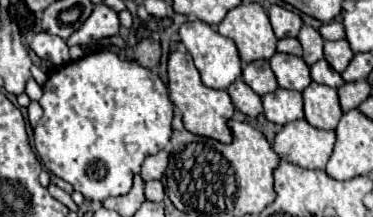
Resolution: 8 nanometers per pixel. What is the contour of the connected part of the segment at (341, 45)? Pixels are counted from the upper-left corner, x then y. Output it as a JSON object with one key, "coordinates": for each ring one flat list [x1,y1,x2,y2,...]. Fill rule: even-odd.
{"coordinates":[[335,40,335,42,325,42,323,44,323,58,331,64,331,68,335,72,343,72,347,68,347,64,353,58,353,52,347,44,347,40]]}

